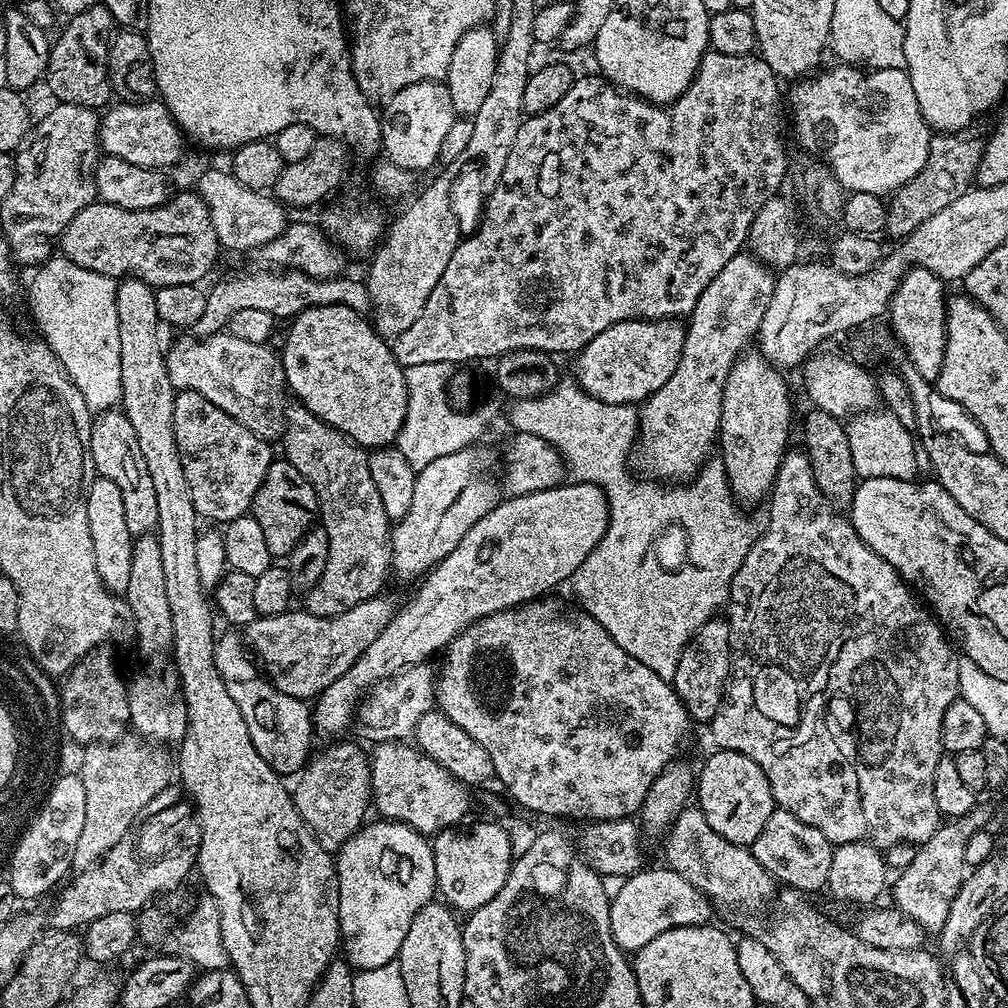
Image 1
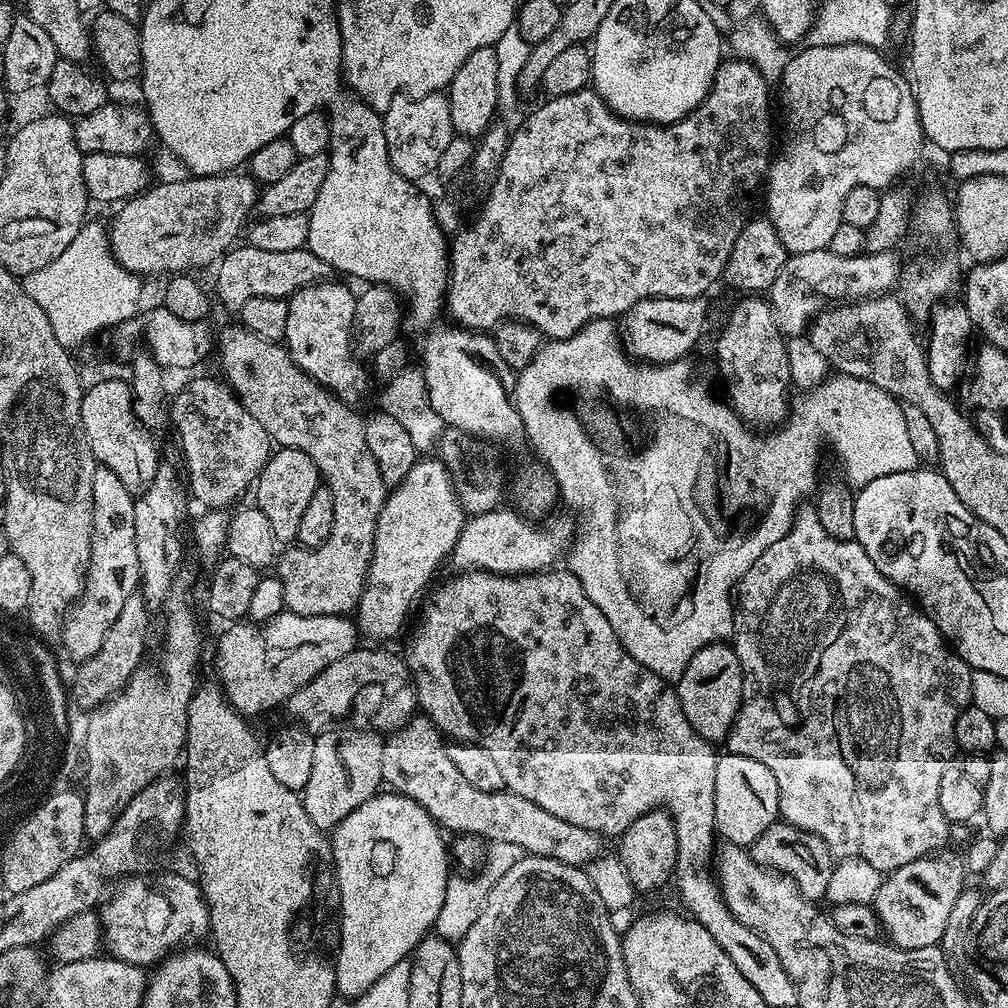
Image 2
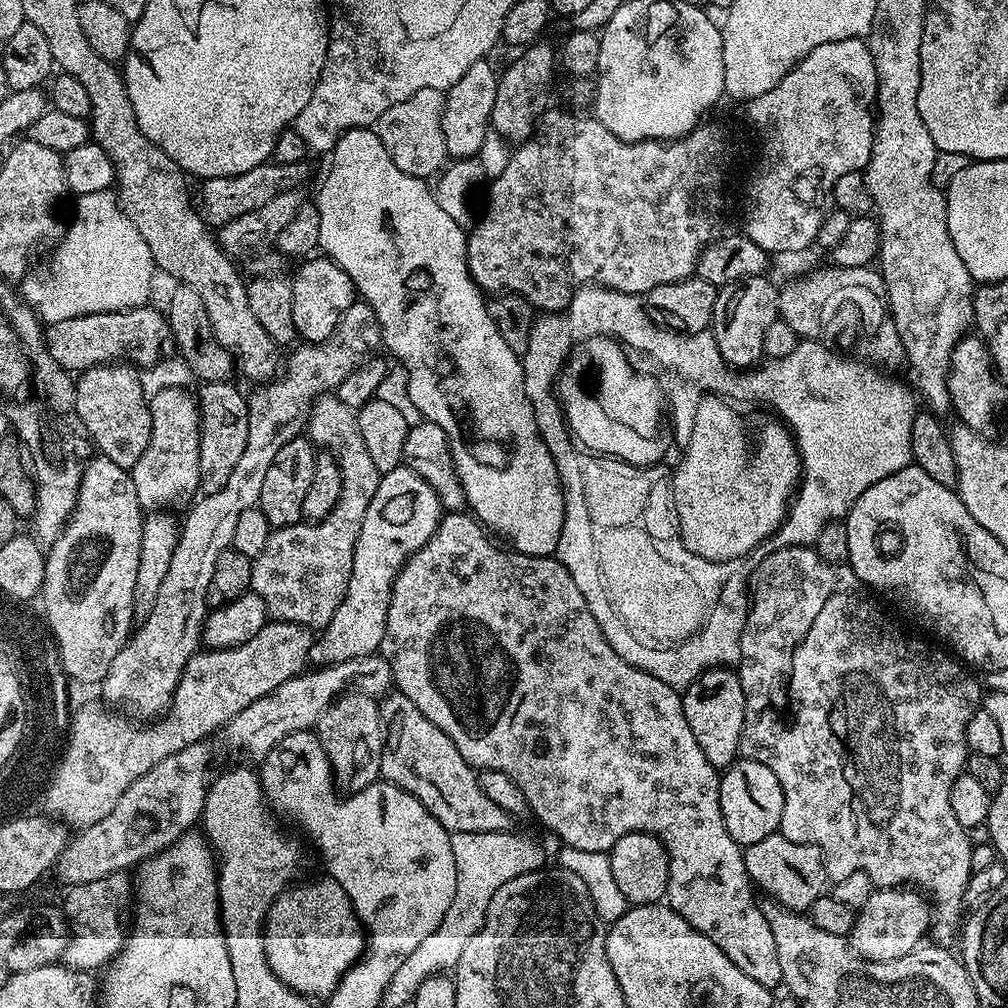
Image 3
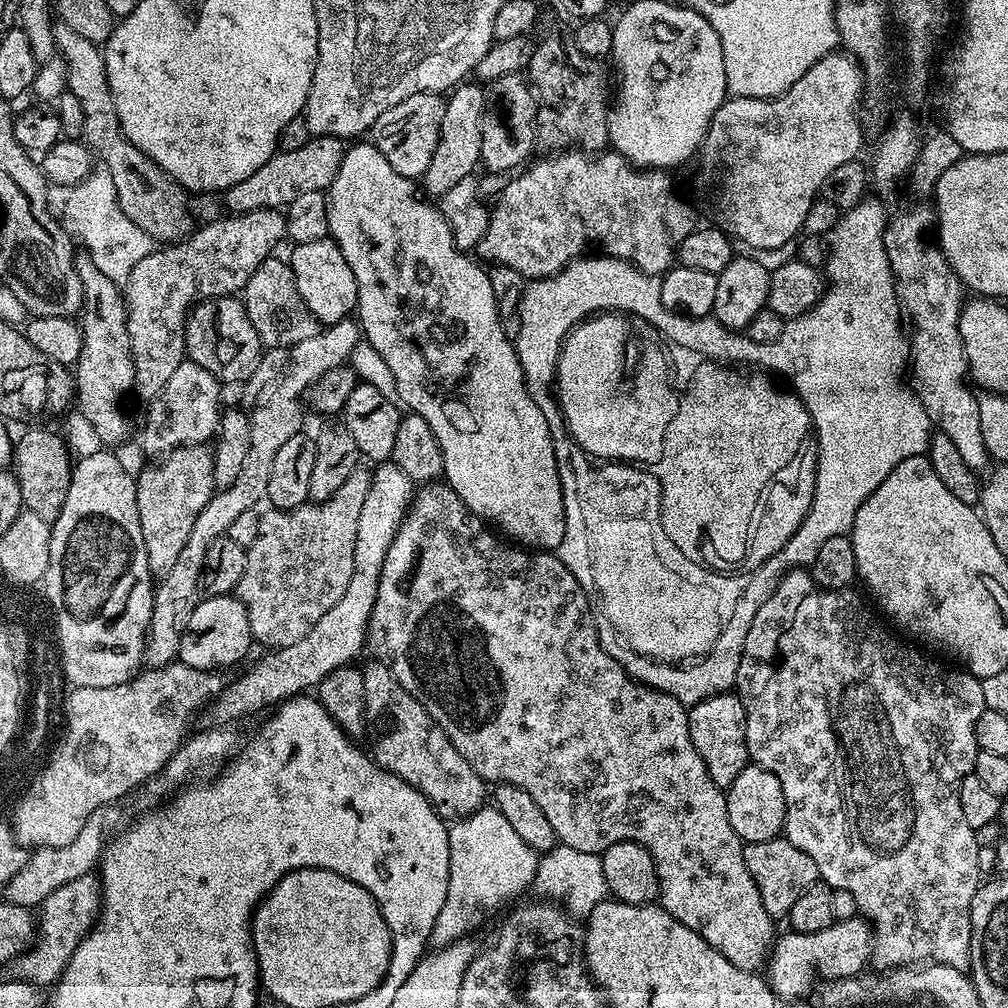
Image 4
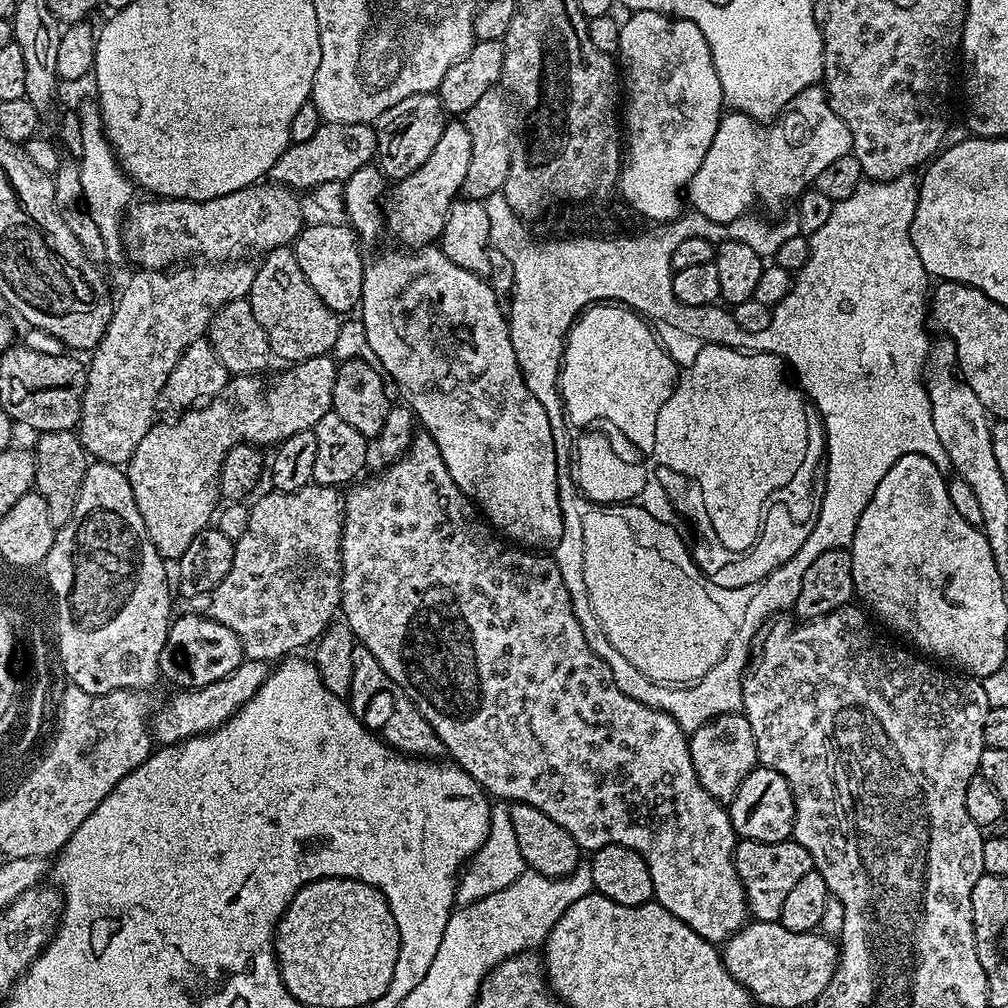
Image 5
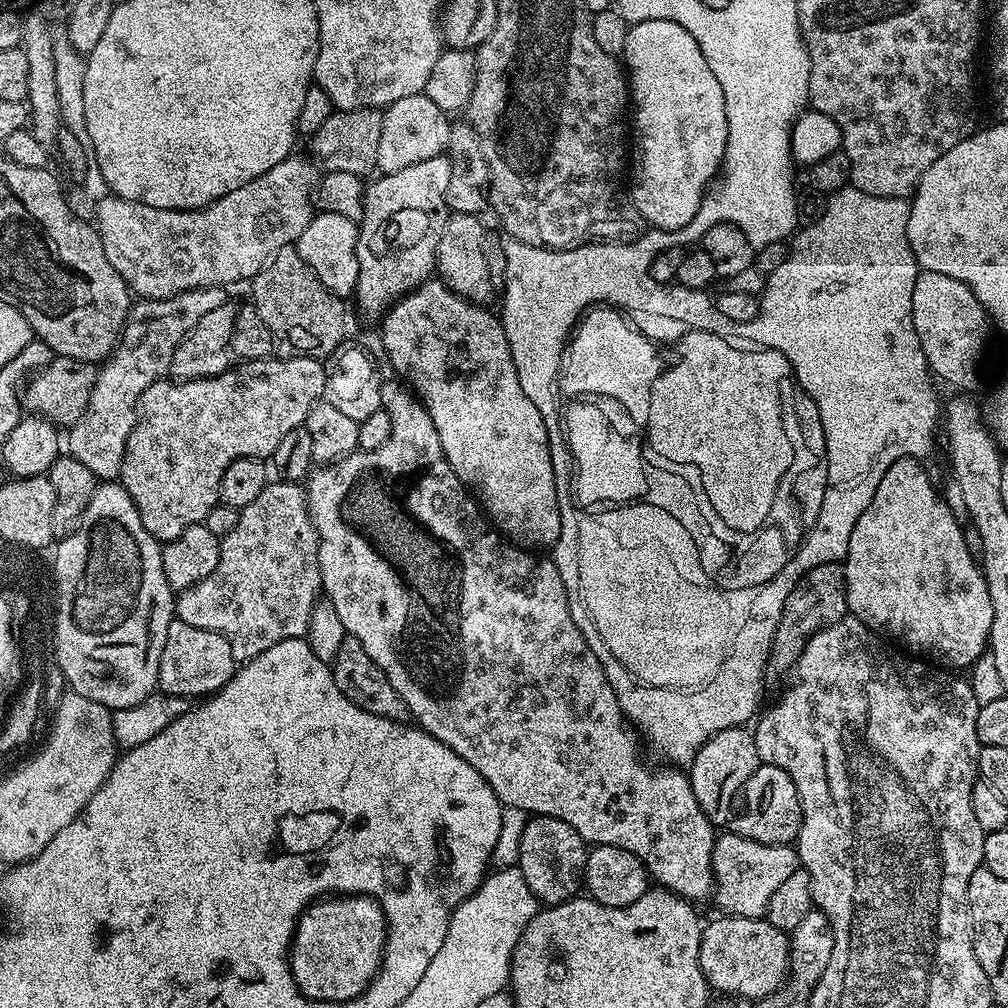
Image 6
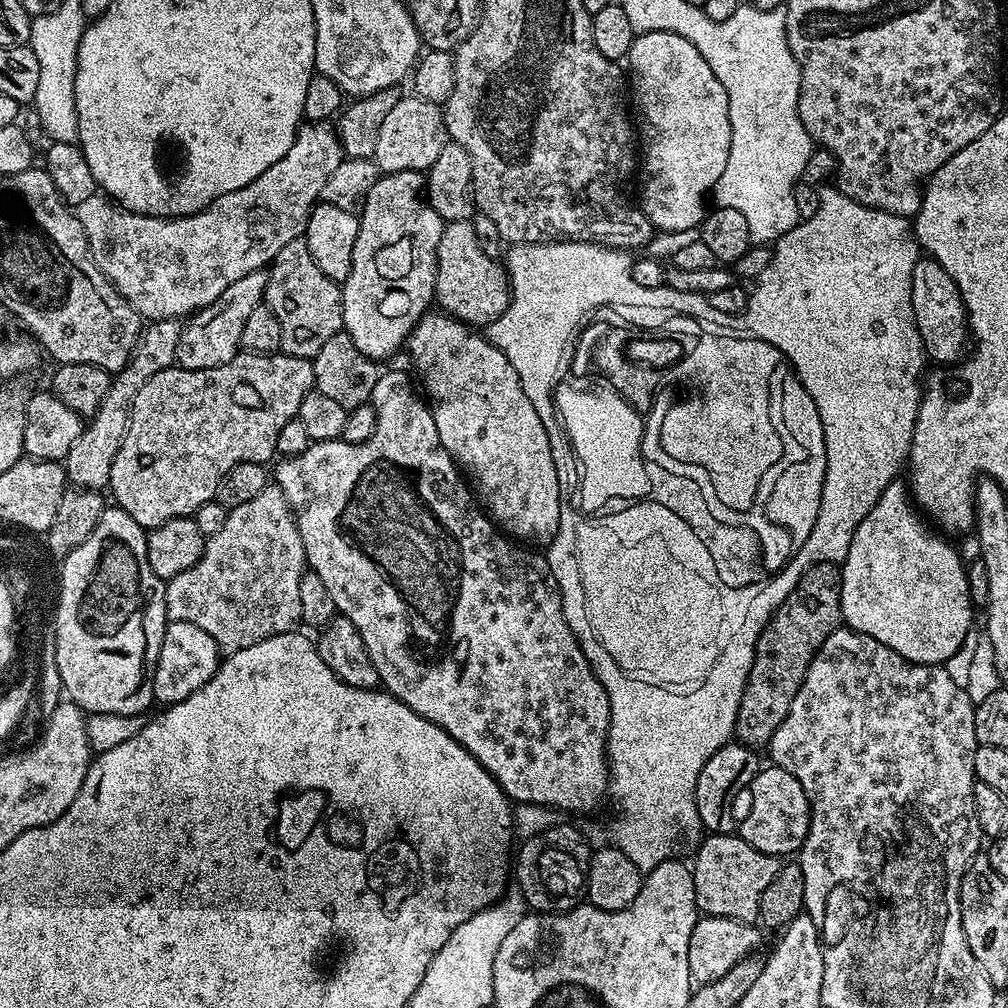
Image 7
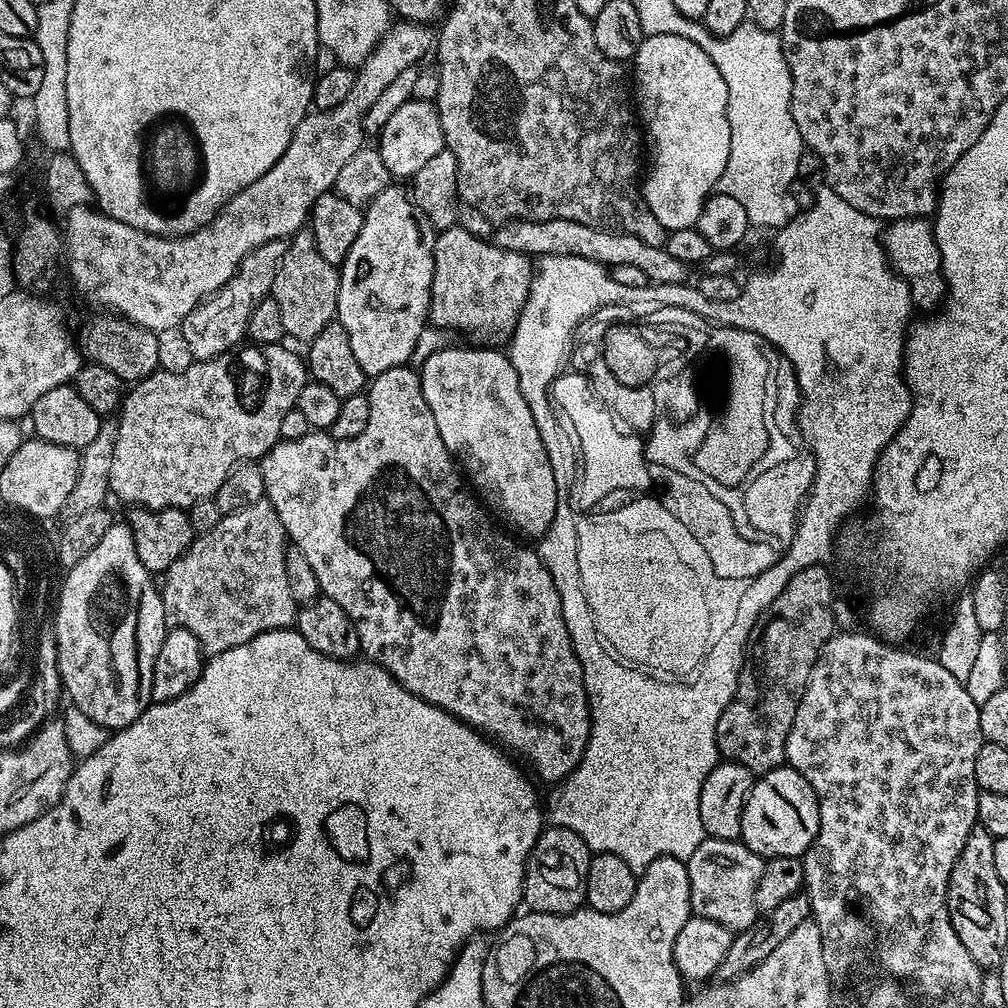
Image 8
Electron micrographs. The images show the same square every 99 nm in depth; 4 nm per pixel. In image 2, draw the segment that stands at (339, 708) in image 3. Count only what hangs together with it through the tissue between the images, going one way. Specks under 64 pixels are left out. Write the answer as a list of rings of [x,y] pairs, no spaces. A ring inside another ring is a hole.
[[[333,726],[315,737],[314,766],[302,790],[302,799],[310,822],[321,830],[336,828],[358,806],[362,806],[382,788],[382,754],[385,737],[375,730]]]

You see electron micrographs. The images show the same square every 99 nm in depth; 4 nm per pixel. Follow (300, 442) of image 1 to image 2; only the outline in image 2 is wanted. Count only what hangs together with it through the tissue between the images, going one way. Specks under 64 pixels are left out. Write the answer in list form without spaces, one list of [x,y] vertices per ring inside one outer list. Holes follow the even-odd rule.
[[[239,322],[228,324],[218,332],[218,352],[219,348],[220,364],[224,367],[223,379],[246,410],[268,431],[271,439],[276,442],[302,442],[304,453],[311,460],[328,460],[326,476],[327,479],[328,476],[332,479],[330,487],[334,498],[334,530],[322,546],[288,546],[285,547],[288,548],[285,552],[283,549],[279,553],[274,572],[282,584],[285,609],[303,616],[348,616],[355,613],[364,584],[368,580],[374,530],[378,526],[378,514],[382,514],[386,495],[386,485],[382,482],[378,462],[374,462],[374,454],[370,454],[370,446],[366,446],[365,417],[359,416],[353,405],[344,403],[317,380],[308,377],[294,362],[283,343],[262,338]]]

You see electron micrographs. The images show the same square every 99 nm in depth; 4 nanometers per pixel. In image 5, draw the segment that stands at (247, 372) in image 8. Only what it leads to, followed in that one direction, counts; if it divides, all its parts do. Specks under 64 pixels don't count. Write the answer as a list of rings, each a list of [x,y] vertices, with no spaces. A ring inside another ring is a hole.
[[[331,355],[315,356],[309,360],[301,360],[293,363],[285,370],[281,376],[276,376],[267,384],[263,379],[263,375],[254,376],[237,376],[229,379],[227,386],[221,390],[217,396],[211,397],[210,402],[201,403],[199,406],[193,406],[180,416],[177,420],[172,420],[169,424],[153,423],[152,429],[146,434],[146,438],[142,438],[142,442],[138,442],[138,450],[134,450],[134,454],[128,459],[126,471],[128,481],[130,482],[130,490],[134,490],[134,502],[138,502],[138,514],[142,514],[142,522],[146,522],[146,534],[150,534],[150,542],[154,542],[154,546],[158,550],[158,554],[163,556],[165,561],[179,561],[182,554],[186,554],[186,546],[190,546],[190,542],[194,542],[196,535],[203,528],[209,527],[213,523],[214,517],[218,512],[218,503],[221,499],[220,495],[220,471],[222,470],[222,462],[226,458],[226,454],[233,448],[235,444],[255,444],[257,446],[265,446],[264,444],[279,445],[280,441],[290,438],[290,434],[298,434],[299,432],[313,431],[318,422],[318,418],[322,418],[322,414],[332,411],[332,395],[334,394],[334,384],[336,382],[337,361],[332,361]]]

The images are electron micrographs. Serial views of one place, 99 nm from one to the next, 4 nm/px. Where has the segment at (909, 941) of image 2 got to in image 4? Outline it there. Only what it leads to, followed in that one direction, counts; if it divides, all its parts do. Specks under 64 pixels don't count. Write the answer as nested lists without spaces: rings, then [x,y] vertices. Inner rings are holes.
[[[859,914],[849,920],[836,920],[826,930],[818,930],[818,934],[791,930],[785,933],[785,936],[775,937],[766,965],[768,984],[781,1001],[802,999],[815,986],[819,976],[824,980],[839,982],[847,976],[861,975],[869,967],[874,929]]]

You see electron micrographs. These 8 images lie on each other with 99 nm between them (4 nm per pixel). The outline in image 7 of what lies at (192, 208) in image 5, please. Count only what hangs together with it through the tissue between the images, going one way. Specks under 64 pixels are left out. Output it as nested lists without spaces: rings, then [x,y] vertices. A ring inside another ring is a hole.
[[[308,122],[297,131],[290,150],[286,150],[286,154],[282,158],[278,158],[278,162],[274,162],[274,166],[270,166],[270,170],[266,170],[266,174],[258,174],[258,178],[254,178],[254,182],[250,182],[238,190],[230,190],[226,194],[222,194],[222,198],[210,202],[210,206],[206,206],[200,212],[195,212],[192,216],[147,216],[137,212],[127,212],[125,208],[120,207],[104,194],[86,198],[86,202],[75,205],[74,211],[78,222],[82,222],[82,230],[86,230],[86,238],[92,251],[92,261],[100,267],[102,274],[106,274],[106,278],[110,278],[112,285],[122,294],[122,298],[126,298],[126,302],[130,302],[132,309],[148,322],[175,320],[210,306],[210,302],[214,302],[218,298],[218,294],[222,294],[222,290],[226,290],[226,286],[230,286],[230,282],[238,282],[238,278],[246,278],[246,274],[259,268],[267,269],[271,265],[272,259],[278,254],[278,250],[282,250],[282,246],[286,246],[286,242],[301,239],[312,209],[320,200],[322,186],[326,186],[326,178],[330,178],[330,173],[338,166],[338,162],[342,162],[345,158],[344,148],[340,144],[339,131],[331,123]]]

